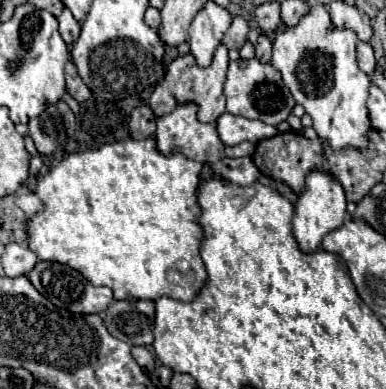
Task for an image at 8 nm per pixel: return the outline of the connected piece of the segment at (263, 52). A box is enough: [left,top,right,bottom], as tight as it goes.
[255,35,271,63]

